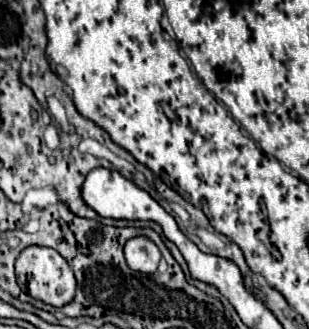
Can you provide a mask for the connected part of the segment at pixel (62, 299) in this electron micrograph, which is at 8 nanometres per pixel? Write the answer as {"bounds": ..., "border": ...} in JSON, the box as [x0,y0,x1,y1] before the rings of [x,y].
{"bounds":[16,246,76,308],"border":[[[30,246],[26,248],[16,260],[16,278],[18,284],[34,298],[54,308],[62,308],[74,300],[76,294],[76,278],[68,262],[52,248],[44,246]]]}

